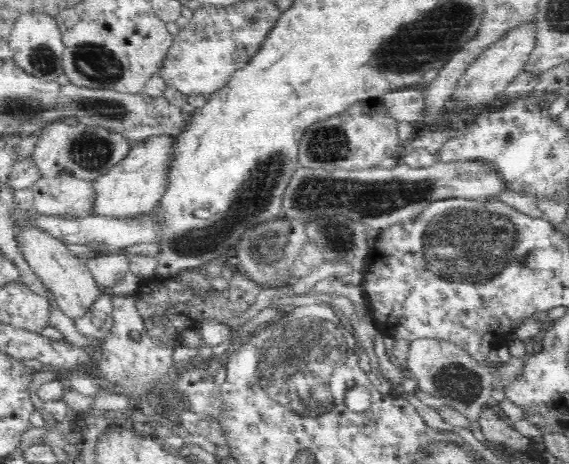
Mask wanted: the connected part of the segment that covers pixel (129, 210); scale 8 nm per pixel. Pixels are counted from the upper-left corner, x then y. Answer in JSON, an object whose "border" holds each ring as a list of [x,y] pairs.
{"border":[[[166,135],[153,136],[139,142],[129,150],[116,166],[99,177],[92,184],[94,198],[90,206],[90,215],[118,219],[120,221],[138,221],[142,224],[154,214],[163,192],[163,179],[166,178],[167,155],[173,138]]]}

